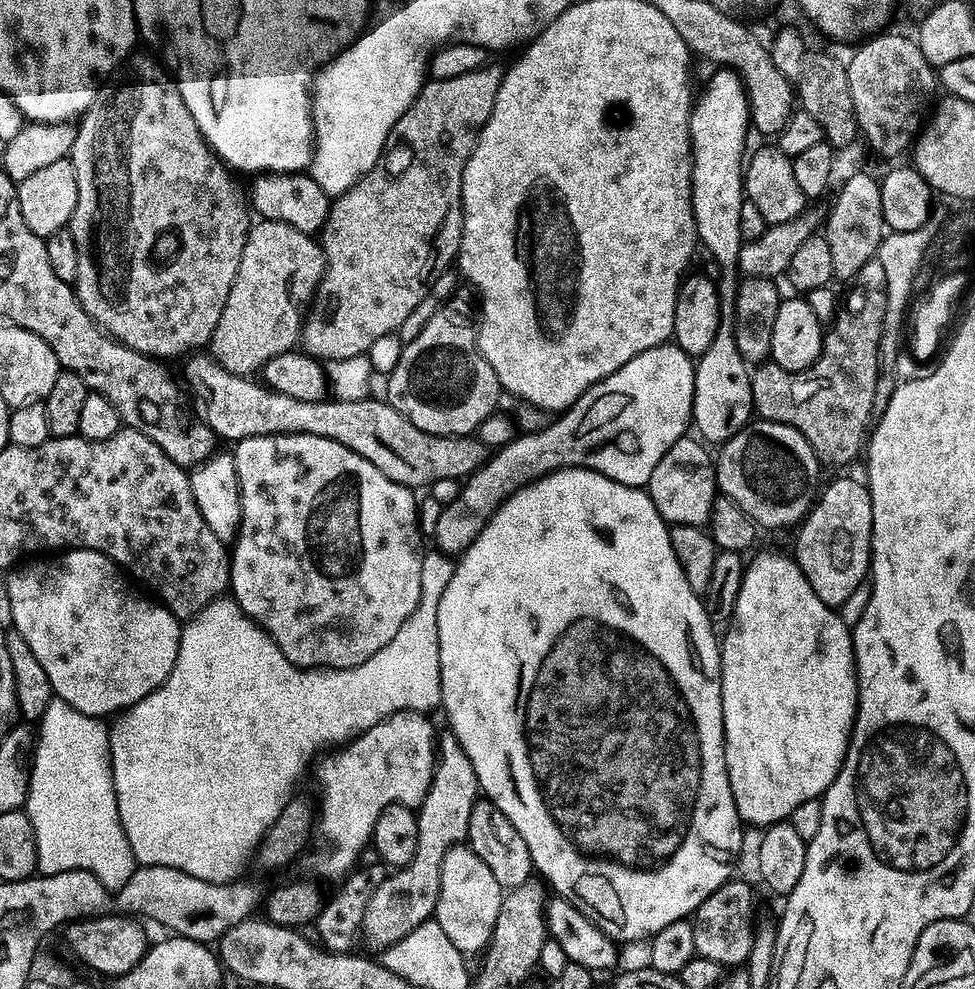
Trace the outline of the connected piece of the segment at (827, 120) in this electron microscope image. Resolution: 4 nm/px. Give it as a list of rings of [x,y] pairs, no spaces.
[[[809,51],[802,62],[802,72],[798,81],[798,104],[803,112],[810,114],[814,122],[820,124],[824,131],[824,140],[831,144],[833,149],[844,148],[852,139],[857,139],[858,129],[856,115],[854,114],[854,102],[850,98],[850,82],[848,81],[848,69],[845,61],[835,60],[828,52]]]

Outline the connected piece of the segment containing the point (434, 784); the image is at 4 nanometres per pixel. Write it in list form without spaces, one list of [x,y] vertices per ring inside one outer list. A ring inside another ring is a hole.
[[[451,730],[439,733],[436,741],[436,769],[432,772],[432,781],[428,787],[428,793],[424,801],[418,805],[418,846],[414,858],[402,868],[395,869],[391,874],[385,875],[379,885],[373,887],[368,893],[368,901],[364,904],[364,913],[359,913],[359,931],[364,934],[364,940],[372,948],[383,950],[389,948],[394,942],[406,938],[414,926],[433,919],[436,910],[436,898],[440,889],[440,867],[442,858],[448,853],[449,848],[457,847],[468,839],[468,826],[470,810],[478,799],[478,785],[474,766],[470,758],[462,750],[462,746],[456,740],[456,735]]]

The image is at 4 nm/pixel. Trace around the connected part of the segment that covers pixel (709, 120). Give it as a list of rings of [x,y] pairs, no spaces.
[[[718,68],[713,72],[707,89],[697,95],[688,119],[692,154],[691,208],[699,243],[718,263],[733,267],[744,245],[739,215],[746,198],[743,193],[744,146],[751,120],[748,96],[737,73],[729,68]]]

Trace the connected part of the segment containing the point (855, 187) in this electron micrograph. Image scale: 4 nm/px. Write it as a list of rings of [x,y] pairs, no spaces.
[[[856,172],[844,180],[836,192],[836,201],[828,212],[828,221],[823,221],[822,235],[830,246],[830,262],[834,266],[833,277],[837,281],[851,281],[853,276],[866,266],[880,251],[880,241],[886,235],[882,218],[882,194],[880,181],[868,172]]]

